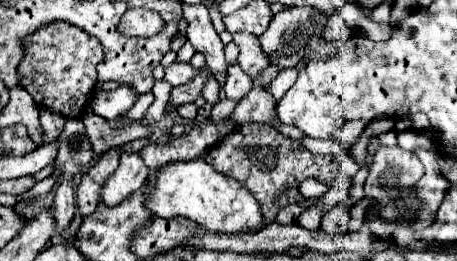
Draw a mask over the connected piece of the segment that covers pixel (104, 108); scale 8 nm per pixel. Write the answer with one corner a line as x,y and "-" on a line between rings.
122,84
116,90
110,90
110,92
104,92
104,90
98,92
92,110
96,114
100,114
102,118
114,120
114,118
122,116
124,112
128,112
134,106
136,100
138,100
138,96
136,96
134,88
128,86
128,84

